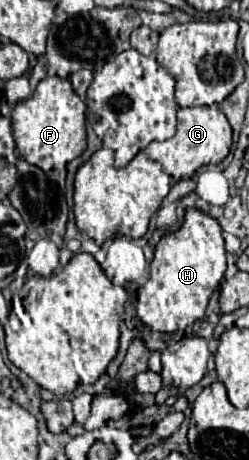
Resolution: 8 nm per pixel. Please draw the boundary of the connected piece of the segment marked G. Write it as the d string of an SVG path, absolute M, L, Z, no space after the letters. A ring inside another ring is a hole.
M220 104L199 106L199 108L179 108L177 112L177 132L165 142L151 142L145 154L159 162L163 170L175 180L191 178L205 164L219 164L231 150L231 126L221 112Z

